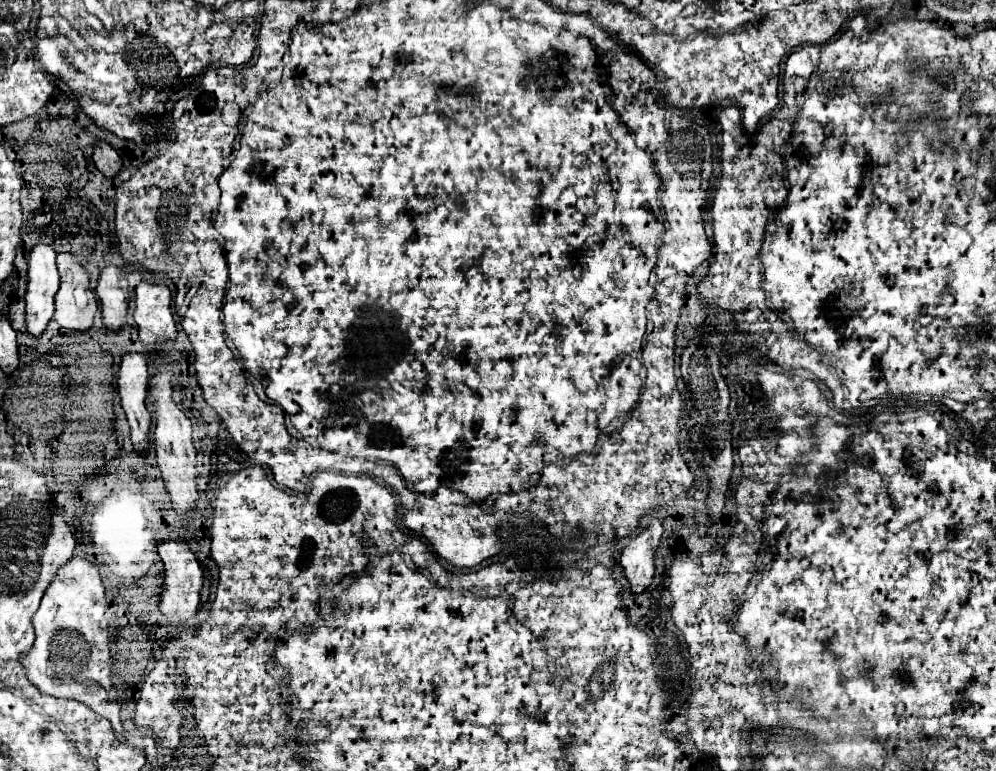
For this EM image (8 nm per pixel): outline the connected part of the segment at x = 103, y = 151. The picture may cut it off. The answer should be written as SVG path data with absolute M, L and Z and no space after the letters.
M97 142L95 152L93 152L93 162L97 170L103 172L107 178L117 176L121 170L121 158L107 142Z

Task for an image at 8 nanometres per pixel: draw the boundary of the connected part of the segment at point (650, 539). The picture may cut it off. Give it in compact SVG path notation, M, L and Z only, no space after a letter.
M651 520L651 524L635 538L631 538L629 546L621 552L621 568L623 576L629 582L629 590L633 594L643 594L655 574L655 552L661 538L661 522Z

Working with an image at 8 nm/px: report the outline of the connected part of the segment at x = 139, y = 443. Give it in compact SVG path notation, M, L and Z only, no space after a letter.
M135 352L125 354L119 370L119 396L131 426L133 450L137 454L145 454L149 450L151 414L145 408L147 380L149 380L147 358Z

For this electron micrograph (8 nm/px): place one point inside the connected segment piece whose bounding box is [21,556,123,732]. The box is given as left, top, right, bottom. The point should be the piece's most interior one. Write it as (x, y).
(70, 659)

